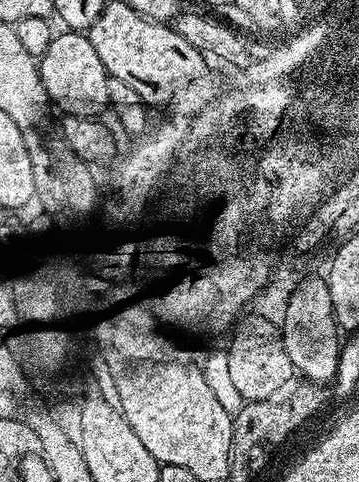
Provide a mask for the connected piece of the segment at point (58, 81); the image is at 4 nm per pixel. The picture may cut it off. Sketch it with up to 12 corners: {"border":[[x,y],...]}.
{"border":[[90,35],[52,39],[38,57],[48,101],[95,118],[111,103]]}

